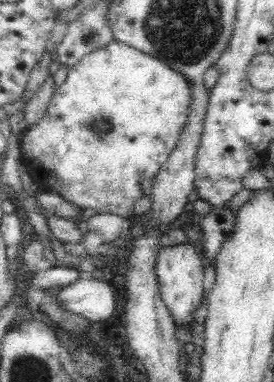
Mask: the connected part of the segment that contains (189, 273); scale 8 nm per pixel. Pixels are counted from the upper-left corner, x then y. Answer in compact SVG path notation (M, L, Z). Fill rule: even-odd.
M188 240L171 246L162 246L156 254L155 266L157 284L164 304L170 310L174 323L182 325L192 321L192 312L200 306L203 298L204 258L201 249Z

